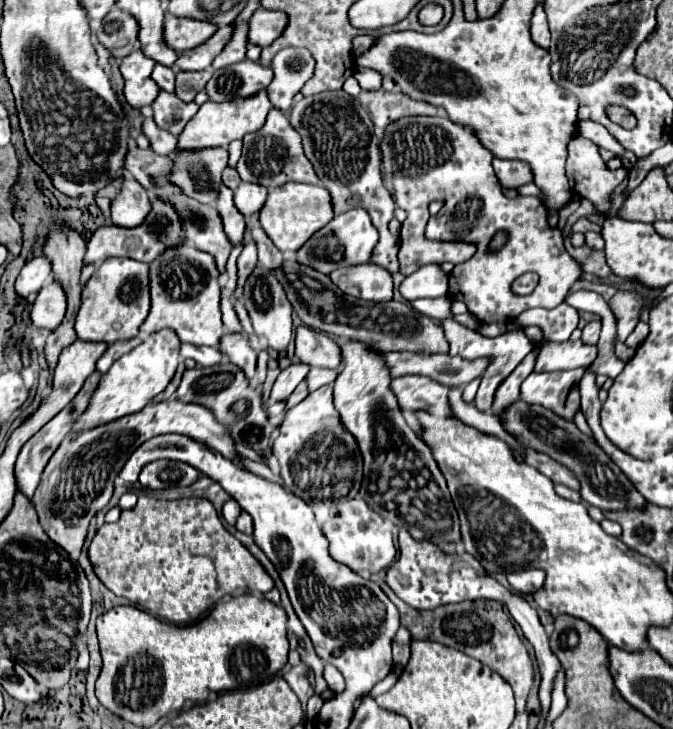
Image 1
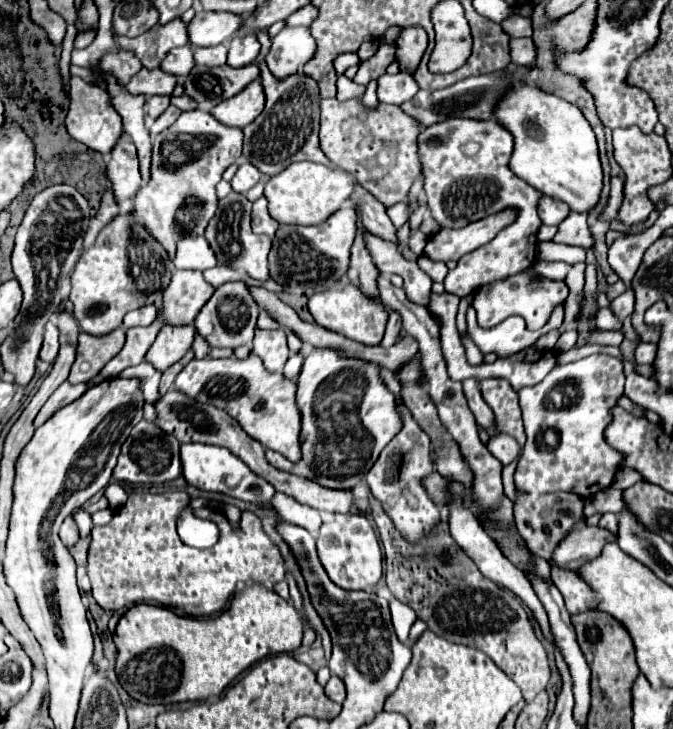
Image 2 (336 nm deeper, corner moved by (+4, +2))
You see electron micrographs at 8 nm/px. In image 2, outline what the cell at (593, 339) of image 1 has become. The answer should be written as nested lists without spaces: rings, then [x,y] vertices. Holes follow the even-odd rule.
[[[626,288],[624,294],[620,294],[618,298],[612,300],[612,310],[620,320],[628,318],[634,312],[634,292],[632,292],[632,288]]]

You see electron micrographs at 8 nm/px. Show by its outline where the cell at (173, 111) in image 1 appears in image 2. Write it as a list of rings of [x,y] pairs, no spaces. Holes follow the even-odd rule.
[[[168,106],[168,110],[164,112],[164,114],[160,114],[156,120],[154,120],[154,124],[150,126],[150,134],[152,136],[156,136],[156,134],[160,134],[162,130],[166,130],[166,128],[170,128],[174,122],[176,122],[176,118],[180,116],[180,112],[182,110],[178,110],[176,106]]]

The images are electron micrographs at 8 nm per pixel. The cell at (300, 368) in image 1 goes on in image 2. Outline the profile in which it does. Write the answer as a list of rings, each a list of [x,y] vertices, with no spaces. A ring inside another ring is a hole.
[[[256,328],[252,352],[266,364],[266,368],[270,372],[280,372],[290,356],[284,330],[282,328],[278,328],[278,330]]]

